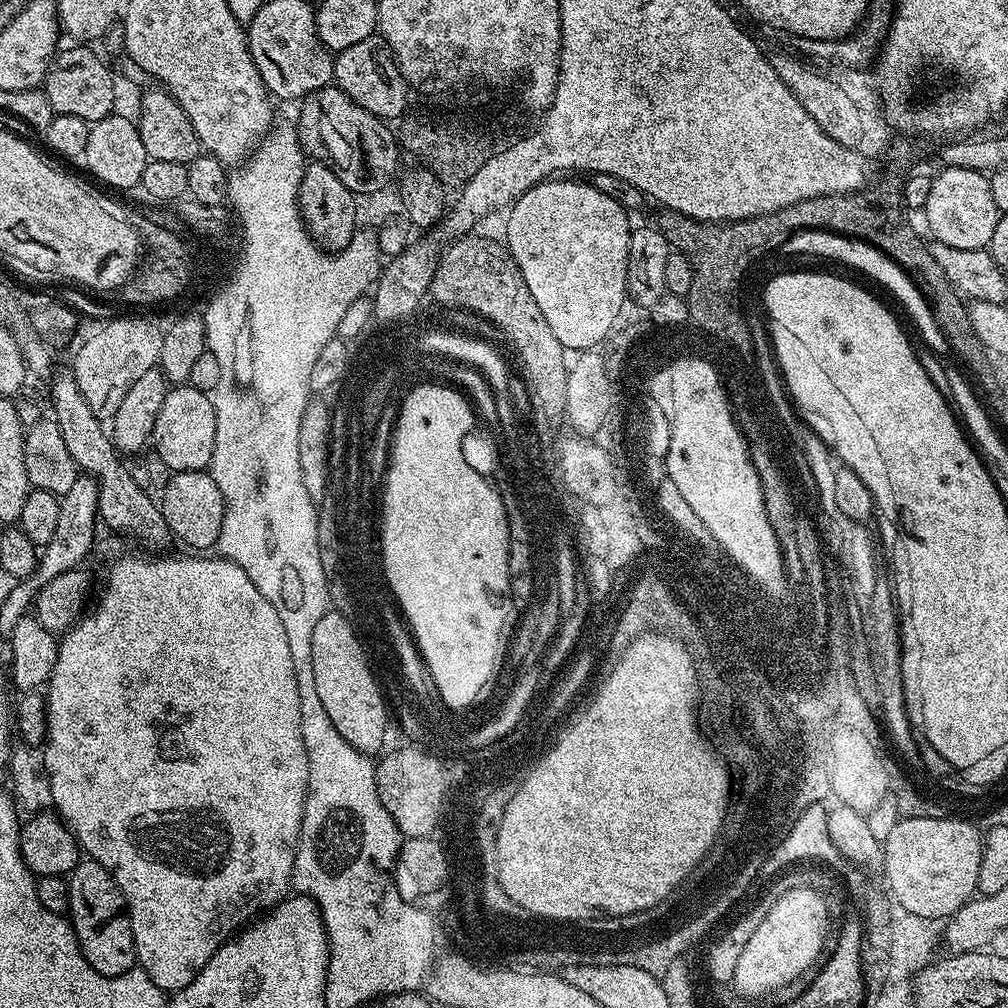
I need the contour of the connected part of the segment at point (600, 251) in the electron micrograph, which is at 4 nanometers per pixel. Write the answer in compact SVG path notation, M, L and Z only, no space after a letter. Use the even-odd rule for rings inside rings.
M549 178L516 200L507 213L506 248L516 255L522 278L562 348L577 350L602 343L619 312L626 308L630 216L621 204L606 198L592 183L575 184L572 180L575 179Z

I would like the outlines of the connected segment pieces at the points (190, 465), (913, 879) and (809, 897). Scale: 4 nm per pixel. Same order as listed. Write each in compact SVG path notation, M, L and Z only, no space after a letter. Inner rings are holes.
M172 386L166 394L166 402L162 402L162 410L158 410L158 422L154 422L151 443L154 454L166 462L171 472L203 472L211 465L214 454L214 438L216 437L216 406L209 393L191 386Z
M907 817L897 819L894 830L882 842L884 853L883 875L888 875L888 884L892 887L891 895L895 902L905 907L912 914L921 915L930 920L951 918L961 906L977 895L978 866L982 866L982 852L976 838L974 826L968 822L957 824L956 821Z
M794 888L790 894L782 894L770 914L762 918L758 930L754 930L750 942L746 942L746 950L742 950L738 958L734 982L739 985L741 997L768 996L794 983L812 963L815 965L821 959L825 951L824 939L828 936L830 904L820 896L823 895L814 888Z

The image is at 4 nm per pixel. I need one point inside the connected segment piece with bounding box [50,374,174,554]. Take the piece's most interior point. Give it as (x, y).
(124, 506)

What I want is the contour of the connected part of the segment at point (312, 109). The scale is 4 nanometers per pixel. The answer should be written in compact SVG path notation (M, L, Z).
M335 86L319 88L303 101L302 107L298 139L305 153L330 165L353 194L379 193L379 187L392 173L396 162L392 140L389 140L391 130L385 131L377 123L378 116L370 114L370 110L362 110L358 102Z

